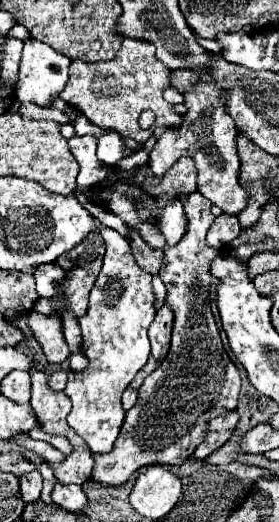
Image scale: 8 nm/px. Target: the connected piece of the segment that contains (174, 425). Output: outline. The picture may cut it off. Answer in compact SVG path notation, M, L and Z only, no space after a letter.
M201 192L189 194L185 202L189 228L177 246L163 248L163 236L151 224L137 220L135 208L125 196L111 194L109 198L109 208L113 214L123 218L127 226L139 228L143 240L149 246L163 250L165 256L159 276L167 286L165 306L173 310L175 322L169 354L139 388L137 404L125 414L125 422L113 450L109 454L95 454L91 480L99 484L121 486L143 466L183 464L187 458L193 456L195 448L205 438L207 422L227 410L235 410L237 406L241 386L239 370L223 348L209 306L209 290L213 280L209 268L215 256L219 256L219 250L205 244L205 234L215 220L215 216L211 214L211 206L213 202L207 200Z

